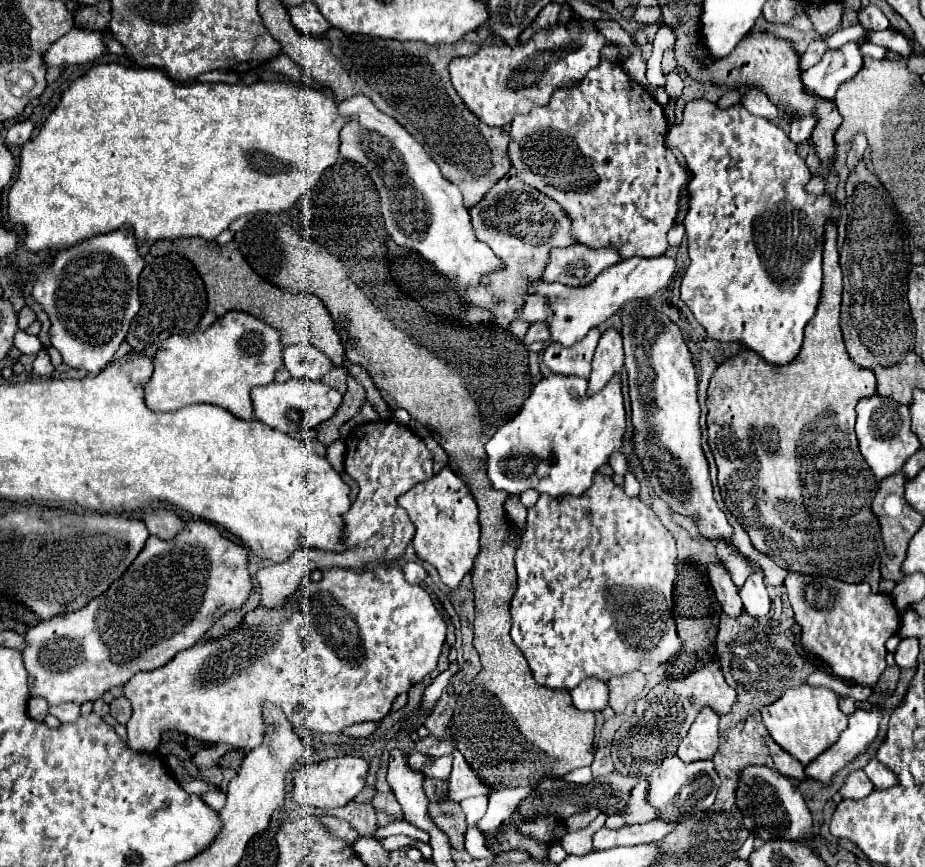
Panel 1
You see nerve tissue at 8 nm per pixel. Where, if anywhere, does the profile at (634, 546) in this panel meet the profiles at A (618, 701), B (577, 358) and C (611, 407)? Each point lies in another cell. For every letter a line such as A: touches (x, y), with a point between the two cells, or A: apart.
A: touches (627, 672)
B: apart
C: touches (570, 493)

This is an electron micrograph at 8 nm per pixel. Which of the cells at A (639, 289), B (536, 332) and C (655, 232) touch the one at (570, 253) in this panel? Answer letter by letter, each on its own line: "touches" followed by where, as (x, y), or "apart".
A: touches (582, 284)
B: apart
C: touches (600, 248)

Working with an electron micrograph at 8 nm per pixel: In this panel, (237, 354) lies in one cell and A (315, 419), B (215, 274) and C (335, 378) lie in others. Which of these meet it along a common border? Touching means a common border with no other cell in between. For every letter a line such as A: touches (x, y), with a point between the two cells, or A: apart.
A: touches (250, 395)
B: touches (260, 319)
C: apart

